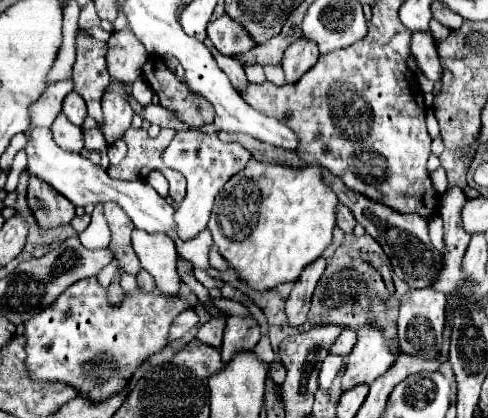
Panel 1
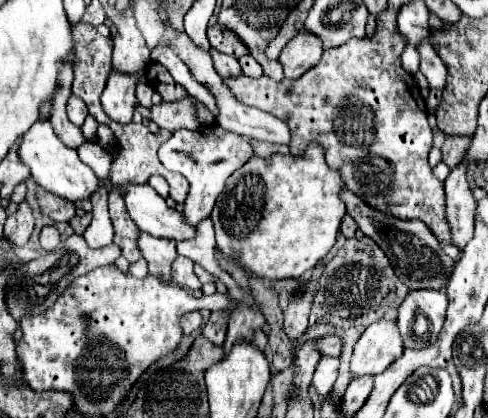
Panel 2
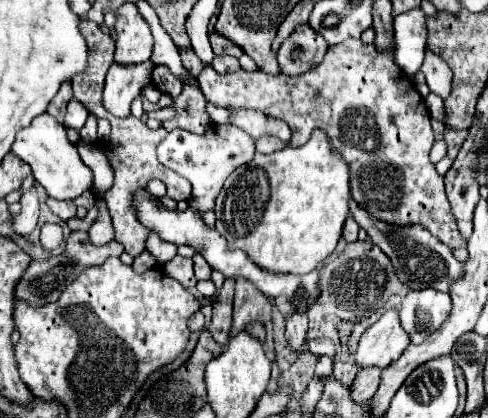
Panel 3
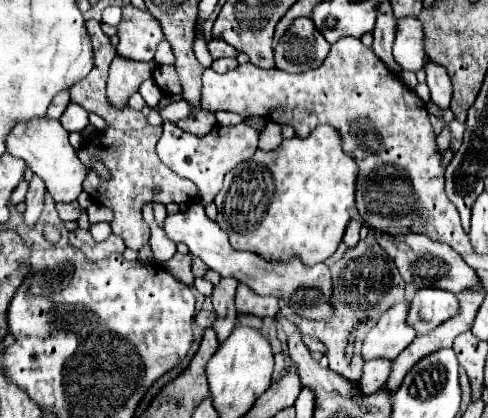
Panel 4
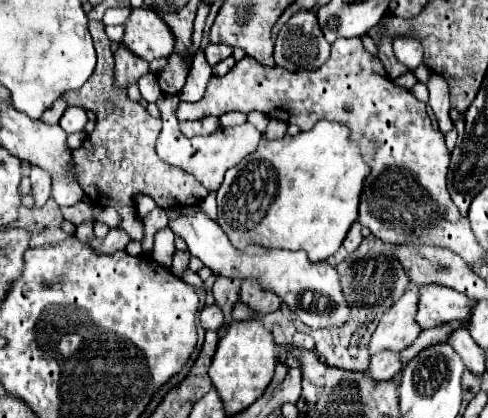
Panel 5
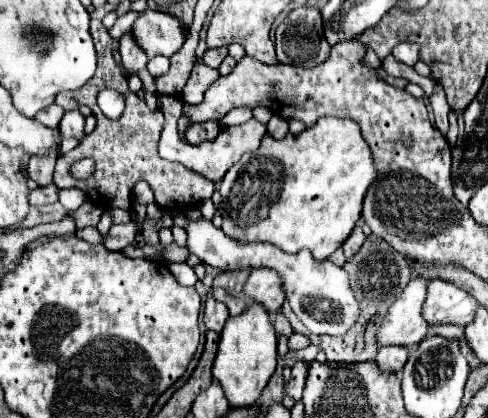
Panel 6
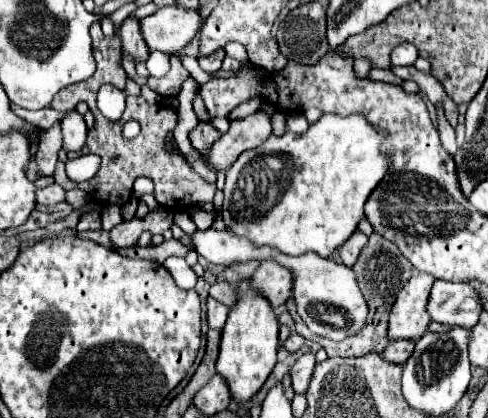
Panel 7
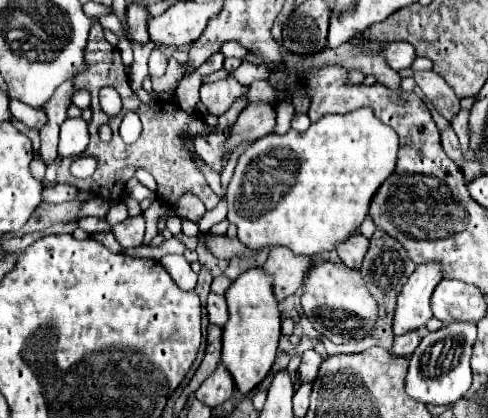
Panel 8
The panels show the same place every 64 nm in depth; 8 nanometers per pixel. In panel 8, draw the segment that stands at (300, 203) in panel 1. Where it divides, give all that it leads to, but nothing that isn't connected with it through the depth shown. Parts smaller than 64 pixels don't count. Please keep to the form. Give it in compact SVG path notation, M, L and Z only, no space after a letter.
M360 108L348 114L328 114L324 118L320 118L318 122L310 124L310 128L306 132L296 132L296 130L288 130L286 134L268 134L264 138L260 138L256 144L252 144L248 150L242 152L242 156L238 156L238 164L234 168L234 176L228 182L228 190L226 190L226 198L228 198L228 222L234 224L238 228L238 240L242 244L246 244L252 250L260 250L260 248L272 248L272 246L284 246L290 248L294 254L298 256L314 256L314 254L324 254L336 248L336 244L344 242L350 238L352 232L356 232L356 228L362 224L362 220L368 214L370 208L370 200L376 194L376 190L380 188L380 184L394 172L396 166L396 154L398 154L398 134L386 126L380 124L380 120L372 114L370 108Z

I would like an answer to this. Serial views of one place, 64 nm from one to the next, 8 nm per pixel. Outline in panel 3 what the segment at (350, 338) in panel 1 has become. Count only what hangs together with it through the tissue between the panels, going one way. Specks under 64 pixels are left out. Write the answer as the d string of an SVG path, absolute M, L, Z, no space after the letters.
M316 338L308 342L308 350L316 356L336 356L336 346L328 338Z

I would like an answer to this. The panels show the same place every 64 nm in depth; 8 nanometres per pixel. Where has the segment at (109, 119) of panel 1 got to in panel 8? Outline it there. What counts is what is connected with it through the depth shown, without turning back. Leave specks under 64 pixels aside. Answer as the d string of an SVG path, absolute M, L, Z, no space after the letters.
M132 4L132 6L128 8L128 14L126 14L126 26L128 26L130 42L138 42L138 44L146 44L146 42L148 42L146 20L148 20L148 12L146 12L144 6Z

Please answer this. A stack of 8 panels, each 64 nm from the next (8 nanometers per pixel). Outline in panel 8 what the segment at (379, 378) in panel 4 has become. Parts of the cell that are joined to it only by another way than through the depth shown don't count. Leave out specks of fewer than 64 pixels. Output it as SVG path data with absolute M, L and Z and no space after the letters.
M412 330L408 334L396 336L390 354L396 354L396 356L412 356L412 352L420 344L420 340L422 340L422 332L420 330Z

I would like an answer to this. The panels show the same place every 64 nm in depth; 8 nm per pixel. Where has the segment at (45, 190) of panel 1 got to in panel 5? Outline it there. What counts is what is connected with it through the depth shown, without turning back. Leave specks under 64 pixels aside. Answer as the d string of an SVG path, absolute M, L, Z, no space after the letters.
M80 202L80 204L74 204L72 208L60 208L64 220L70 220L72 224L82 224L84 220L92 220L92 208L88 202Z

